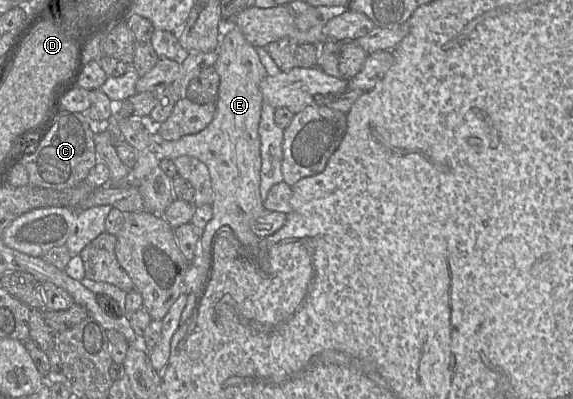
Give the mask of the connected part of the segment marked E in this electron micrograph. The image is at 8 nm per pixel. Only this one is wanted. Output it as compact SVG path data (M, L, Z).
M225 23L225 26L214 65L220 77L220 86L213 120L202 131L172 141L164 139L157 131L157 126L150 127L150 141L160 160L190 156L206 164L209 169L214 192L213 217L197 243L192 260L192 264L197 268L197 278L189 284L185 292L187 296L194 292L196 303L210 273L214 233L222 226L229 226L241 245L254 247L261 238L252 232L251 224L266 210L260 196L262 161L258 128L263 104L260 83L268 74L256 47L245 39L235 25Z

